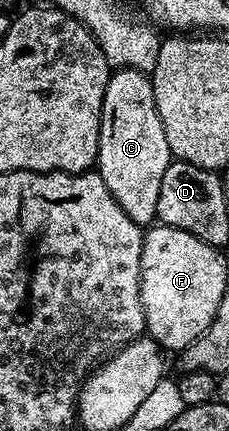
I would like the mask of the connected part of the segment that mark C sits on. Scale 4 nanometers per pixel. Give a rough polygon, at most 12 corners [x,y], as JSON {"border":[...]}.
{"border":[[112,72],[99,177],[135,225],[173,160],[150,76]]}

